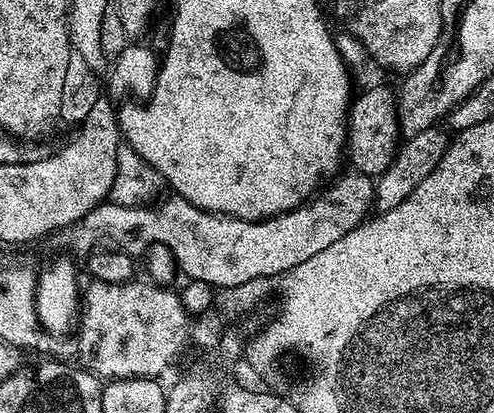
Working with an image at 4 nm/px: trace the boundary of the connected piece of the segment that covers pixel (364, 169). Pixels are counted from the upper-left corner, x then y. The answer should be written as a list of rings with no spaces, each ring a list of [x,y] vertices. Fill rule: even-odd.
[[[372,86],[355,95],[348,108],[348,141],[346,158],[357,174],[379,176],[391,164],[401,141],[400,121],[396,119],[398,94],[388,86]]]

